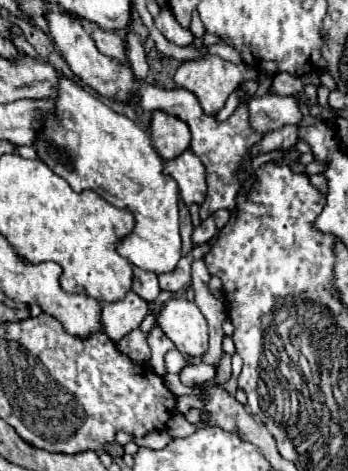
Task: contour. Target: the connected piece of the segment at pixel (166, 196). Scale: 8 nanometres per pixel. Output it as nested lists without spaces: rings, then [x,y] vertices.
[[[58,77],[54,103],[54,115],[46,117],[32,143],[38,159],[66,179],[76,193],[86,189],[96,191],[114,207],[134,215],[132,233],[122,237],[116,245],[116,251],[124,259],[156,275],[174,271],[182,257],[178,233],[178,185],[162,173],[162,159],[152,147],[150,135],[126,115],[112,111],[70,77]]]

